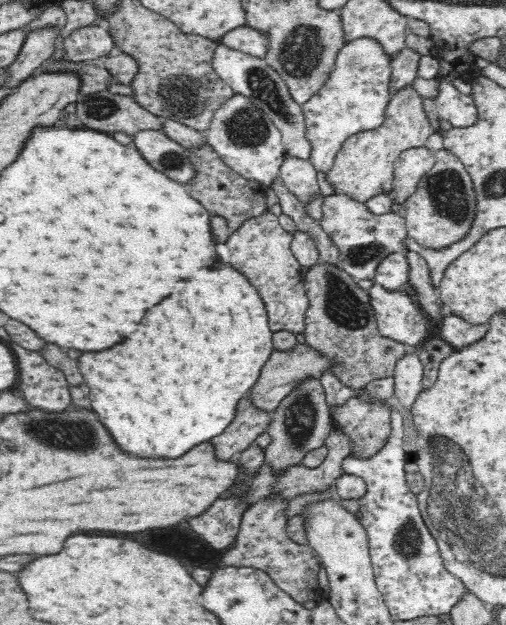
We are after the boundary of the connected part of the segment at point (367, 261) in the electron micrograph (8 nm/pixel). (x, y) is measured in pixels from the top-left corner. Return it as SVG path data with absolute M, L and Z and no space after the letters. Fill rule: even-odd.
M335 193L324 197L322 205L322 230L339 249L339 265L356 281L372 280L377 265L393 251L408 250L401 244L401 239L407 236L405 219L402 214L396 215L390 211L382 215L372 213L365 203L356 201L346 194Z

